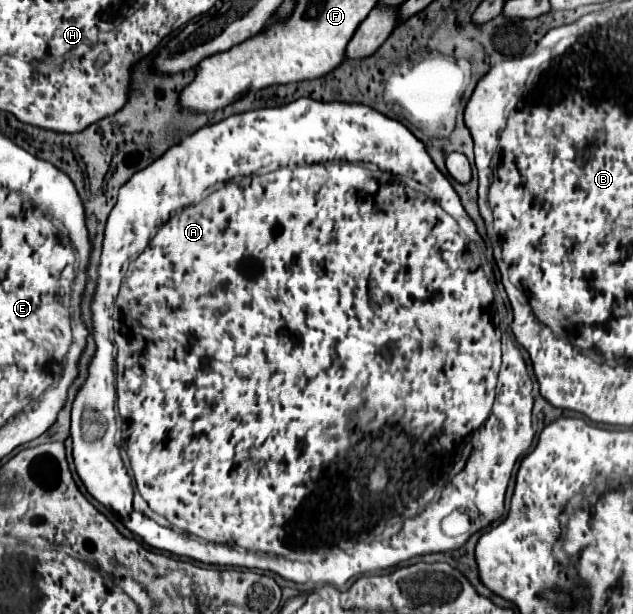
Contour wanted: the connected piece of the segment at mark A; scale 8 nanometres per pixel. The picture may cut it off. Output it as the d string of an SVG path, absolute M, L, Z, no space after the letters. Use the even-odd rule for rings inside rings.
M300 98L288 106L278 106L278 108L258 108L254 112L242 112L242 114L236 114L236 116L230 116L218 124L212 124L212 126L204 126L200 128L198 132L190 134L188 138L184 138L180 144L172 146L164 156L160 156L156 162L152 162L150 166L146 166L144 170L136 172L122 188L120 188L120 194L118 194L118 202L114 206L114 210L110 212L110 215L106 222L106 232L104 232L104 246L102 246L102 256L100 256L100 268L98 268L98 286L96 286L96 294L94 294L94 300L92 300L92 320L94 320L94 340L96 340L96 354L90 362L90 368L88 368L88 380L84 382L84 386L80 388L76 400L74 400L74 408L72 408L72 426L70 426L70 438L72 438L72 454L74 454L74 466L76 466L76 472L82 480L82 484L86 486L86 490L100 502L104 504L106 508L114 510L120 514L120 518L124 520L124 526L138 534L148 546L152 548L158 548L158 550L164 550L164 552L170 552L170 554L176 554L176 556L182 556L182 558L192 558L196 562L204 562L204 564L212 564L212 566L240 566L240 568L258 568L258 570L268 570L268 572L276 572L280 574L282 578L286 580L292 580L296 584L304 584L304 582L314 582L314 584L332 584L339 590L346 589L346 582L352 578L352 576L360 576L362 574L368 574L368 572L379 573L382 570L392 568L404 560L410 560L414 556L424 556L424 554L434 554L434 552L448 552L448 550L458 550L468 538L470 534L486 528L488 524L492 524L494 520L498 520L502 514L504 514L505 509L505 494L508 488L508 482L510 482L510 476L512 476L512 468L516 464L516 460L520 456L524 456L532 444L532 438L534 438L534 432L532 432L532 404L534 404L534 398L532 398L532 380L528 376L528 370L526 370L526 362L522 358L520 349L517 343L509 331L509 324L512 321L511 312L500 313L499 311L512 311L510 301L504 290L503 284L501 287L496 285L495 274L493 265L490 262L484 262L488 265L483 265L480 258L472 252L470 242L477 243L481 240L477 228L472 221L472 219L465 212L460 196L454 190L452 184L448 178L436 168L436 164L432 162L432 158L428 156L424 144L404 126L400 124L398 120L392 120L380 112L376 112L374 108L370 106L364 106L364 104L344 104L344 102L316 102L316 100L310 100L310 98ZM348 160L358 160L358 162L374 162L378 166L380 172L386 172L386 176L378 176L374 174L372 170L366 170L364 166L358 166L358 164L352 164ZM408 178L414 180L416 184L428 188L436 200L428 198L424 192L412 188L408 184ZM114 313L114 318L116 318L116 330L120 330L120 336L126 340L126 346L120 346L116 354L116 366L114 366L114 340L112 336L116 335L114 329L114 320L112 318ZM114 400L116 400L116 408L118 408L118 414L120 418L126 422L126 430L124 430L124 438L122 438L122 448L128 452L130 456L130 462L132 462L132 470L136 470L136 488L138 492L142 494L142 498L150 504L150 508L164 516L172 526L160 526L156 524L154 520L146 518L144 514L136 512L133 506L134 498L134 486L132 483L132 478L129 476L128 471L124 468L124 462L120 458L120 448L114 440L114 434L116 434L116 408L114 408ZM472 434L472 454L470 458L466 460L466 466L458 472L462 474L462 480L456 480L458 474L450 476L444 472L440 474L440 466L444 462L444 456L450 456L450 452L454 448L458 448L466 436ZM426 488L440 488L438 492L438 500L430 500L428 504L422 504L422 494L426 492ZM452 510L460 510L460 512L466 512L472 520L472 532L470 534L464 534L464 536L458 536L458 538L448 538L442 530L440 530L440 522L442 518L446 518Z

